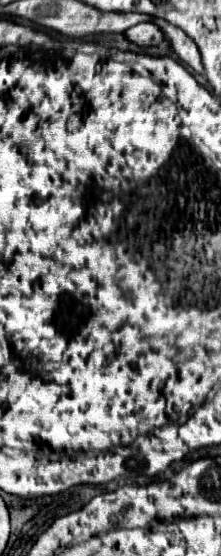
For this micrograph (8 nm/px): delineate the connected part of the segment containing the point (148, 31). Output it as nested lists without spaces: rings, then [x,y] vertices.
[[[146,22],[128,28],[128,30],[124,32],[124,36],[126,36],[130,42],[138,44],[138,46],[158,46],[160,42],[164,42],[162,32],[160,32],[154,24],[146,24]]]

